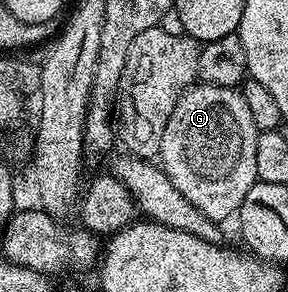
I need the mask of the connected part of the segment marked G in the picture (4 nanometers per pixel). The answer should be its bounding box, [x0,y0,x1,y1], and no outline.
[157,82,259,221]

